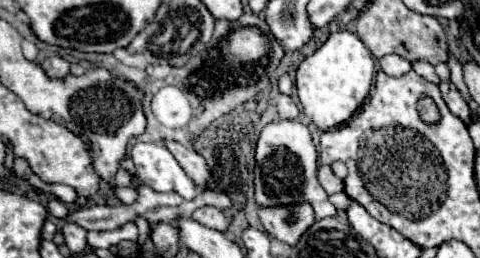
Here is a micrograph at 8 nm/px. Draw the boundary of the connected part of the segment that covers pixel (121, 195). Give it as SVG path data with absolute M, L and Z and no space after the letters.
M132 187L127 188L113 188L114 196L121 201L123 204L130 205L132 204L138 197L137 191L135 191Z

